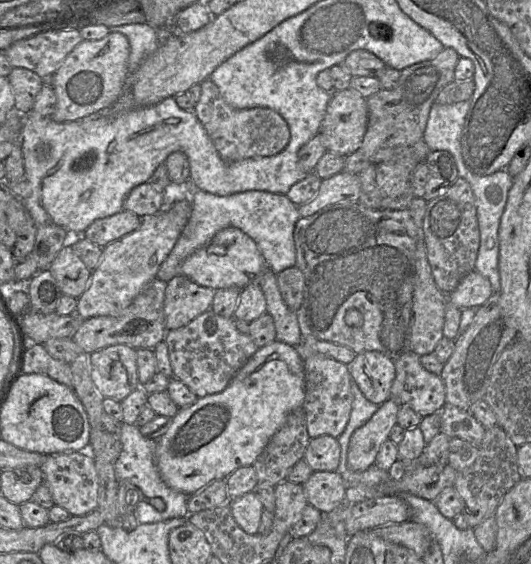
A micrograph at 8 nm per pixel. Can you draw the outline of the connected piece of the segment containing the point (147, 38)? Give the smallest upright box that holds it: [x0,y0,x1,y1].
[108,23,158,75]

